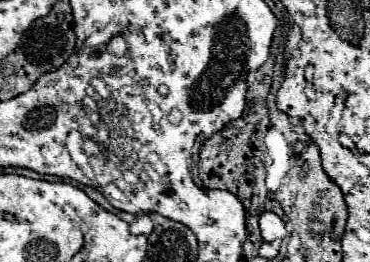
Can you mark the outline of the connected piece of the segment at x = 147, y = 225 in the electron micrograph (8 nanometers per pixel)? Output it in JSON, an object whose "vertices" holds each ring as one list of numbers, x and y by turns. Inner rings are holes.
{"vertices":[[138,215,138,219,130,225,132,235,150,235,154,231,154,223,148,215]]}

